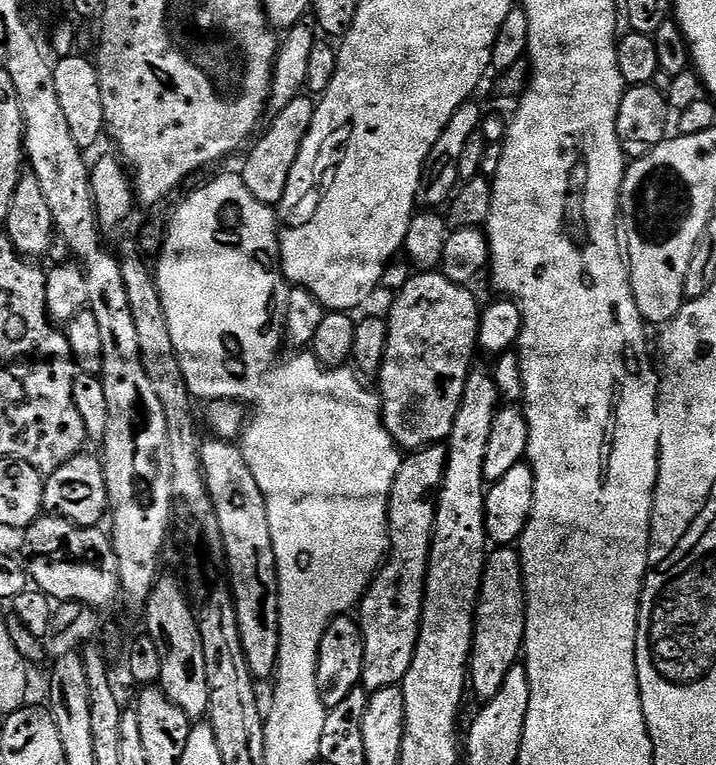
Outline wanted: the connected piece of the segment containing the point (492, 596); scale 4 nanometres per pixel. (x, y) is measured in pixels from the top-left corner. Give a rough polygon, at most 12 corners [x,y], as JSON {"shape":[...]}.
{"shape":[[487,553],[471,691],[491,694],[521,659],[528,604],[520,553]]}

